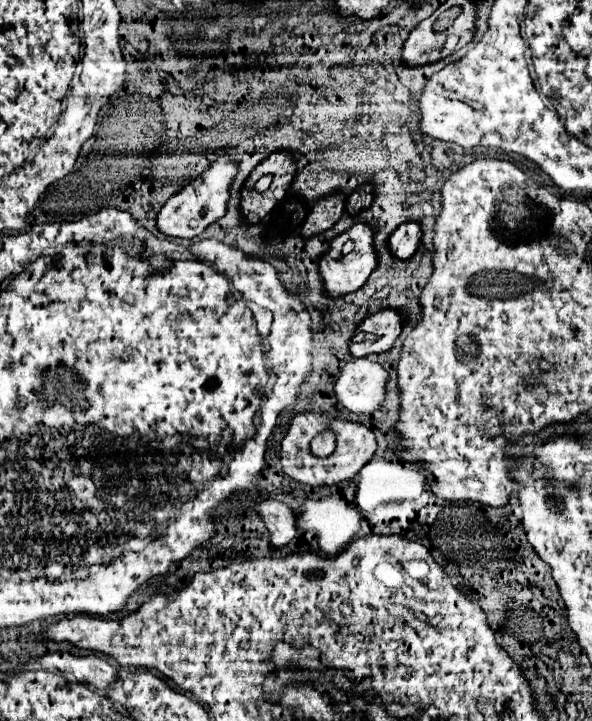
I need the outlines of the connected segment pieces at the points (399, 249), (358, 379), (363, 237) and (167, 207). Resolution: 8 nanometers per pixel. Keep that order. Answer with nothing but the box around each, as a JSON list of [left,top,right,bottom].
[[388,222,422,260],[334,358,388,414],[320,222,378,294],[156,152,240,238]]

